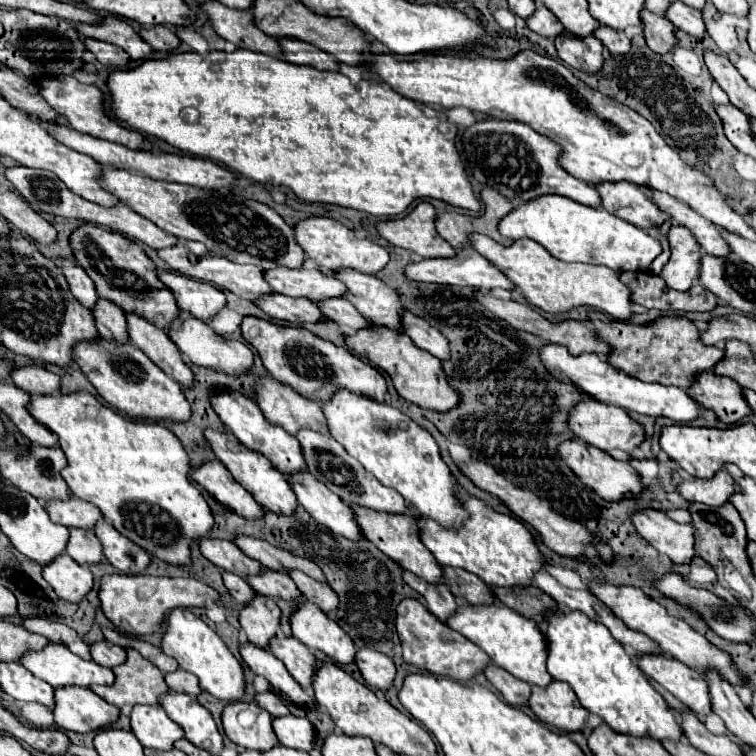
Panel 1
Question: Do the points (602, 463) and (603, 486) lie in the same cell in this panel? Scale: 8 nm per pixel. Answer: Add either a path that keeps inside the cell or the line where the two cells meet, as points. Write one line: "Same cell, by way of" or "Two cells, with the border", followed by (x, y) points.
Same cell, by way of (609, 475)

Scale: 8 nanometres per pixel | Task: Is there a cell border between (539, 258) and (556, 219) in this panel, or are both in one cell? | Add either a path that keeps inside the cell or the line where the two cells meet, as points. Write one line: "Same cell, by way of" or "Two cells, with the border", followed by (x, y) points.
Two cells, with the border (514, 242), (524, 238), (532, 239), (545, 247), (553, 257), (561, 261), (604, 265), (613, 271), (620, 272)

